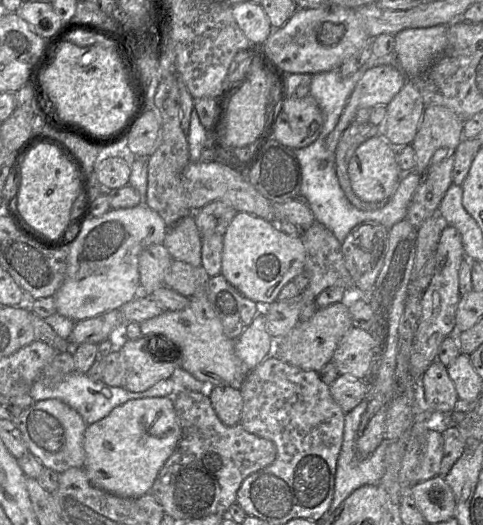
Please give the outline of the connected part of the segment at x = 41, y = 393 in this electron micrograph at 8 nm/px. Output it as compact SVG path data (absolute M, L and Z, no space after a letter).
M177 366L170 378L159 381L154 386L143 392L131 392L123 386L108 386L103 381L91 380L86 374L73 372L56 386L49 386L48 384L44 384L44 379L37 379L33 383L29 391L29 395L34 401L53 398L60 399L76 410L82 416L87 425L91 425L106 417L112 409L127 402L128 400L146 397L173 397L175 395L173 380L177 379L185 389L201 392L204 382L198 380L189 372Z

